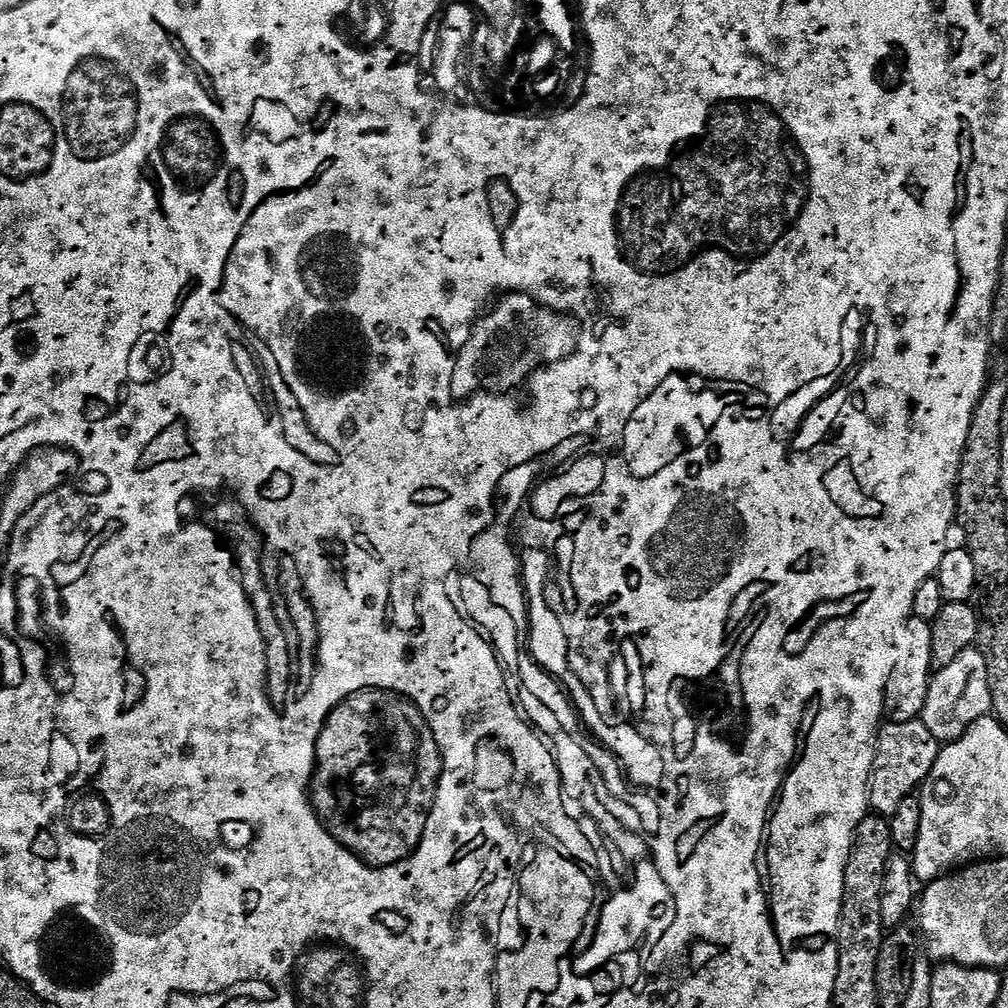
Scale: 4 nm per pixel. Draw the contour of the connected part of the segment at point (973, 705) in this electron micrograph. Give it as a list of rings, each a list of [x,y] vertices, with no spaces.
[[[973,646],[966,649],[950,666],[939,669],[931,677],[924,703],[922,719],[926,730],[941,742],[958,739],[975,720],[989,715],[992,711],[990,689],[987,686],[986,663],[982,654]]]

